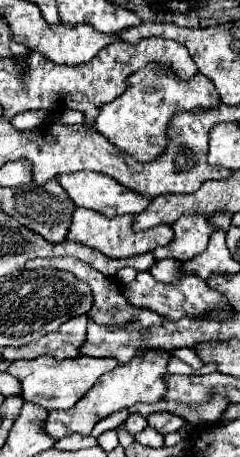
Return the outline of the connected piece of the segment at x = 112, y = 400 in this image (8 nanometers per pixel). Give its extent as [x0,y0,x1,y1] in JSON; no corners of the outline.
[47,351,171,439]

